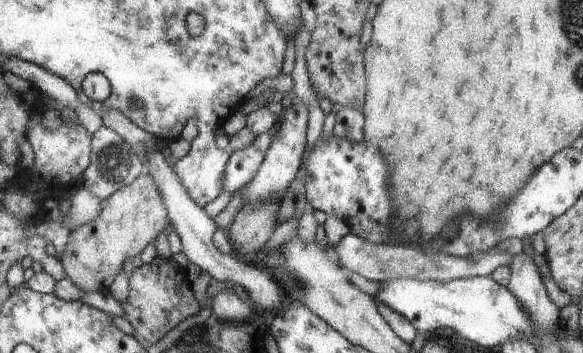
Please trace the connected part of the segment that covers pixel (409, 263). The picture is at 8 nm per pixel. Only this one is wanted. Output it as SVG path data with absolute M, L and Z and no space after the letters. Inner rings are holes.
M354 233L344 237L340 247L336 249L336 255L342 259L342 265L350 269L352 273L368 279L368 281L384 281L392 277L414 277L414 279L432 279L432 281L448 281L448 279L460 279L460 277L490 277L490 273L498 267L512 265L512 259L516 255L506 253L504 249L492 249L486 253L476 253L468 257L450 257L442 253L422 253L412 247L404 245L376 245L370 243Z

